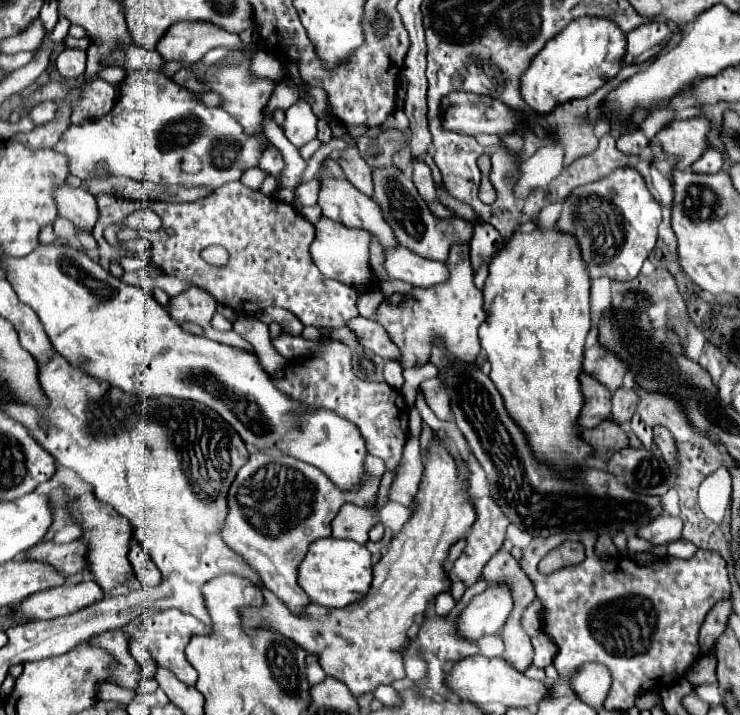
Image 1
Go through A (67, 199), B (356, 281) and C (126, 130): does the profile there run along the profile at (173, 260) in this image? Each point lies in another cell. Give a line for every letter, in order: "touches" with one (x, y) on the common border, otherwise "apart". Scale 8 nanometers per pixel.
A: touches (98, 213)
B: touches (322, 273)
C: touches (226, 184)

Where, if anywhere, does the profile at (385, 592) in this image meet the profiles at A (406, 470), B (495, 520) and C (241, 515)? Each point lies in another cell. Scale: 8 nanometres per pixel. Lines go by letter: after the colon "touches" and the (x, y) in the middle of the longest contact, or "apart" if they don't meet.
A: touches (419, 484)
B: touches (474, 518)
C: touches (284, 604)

